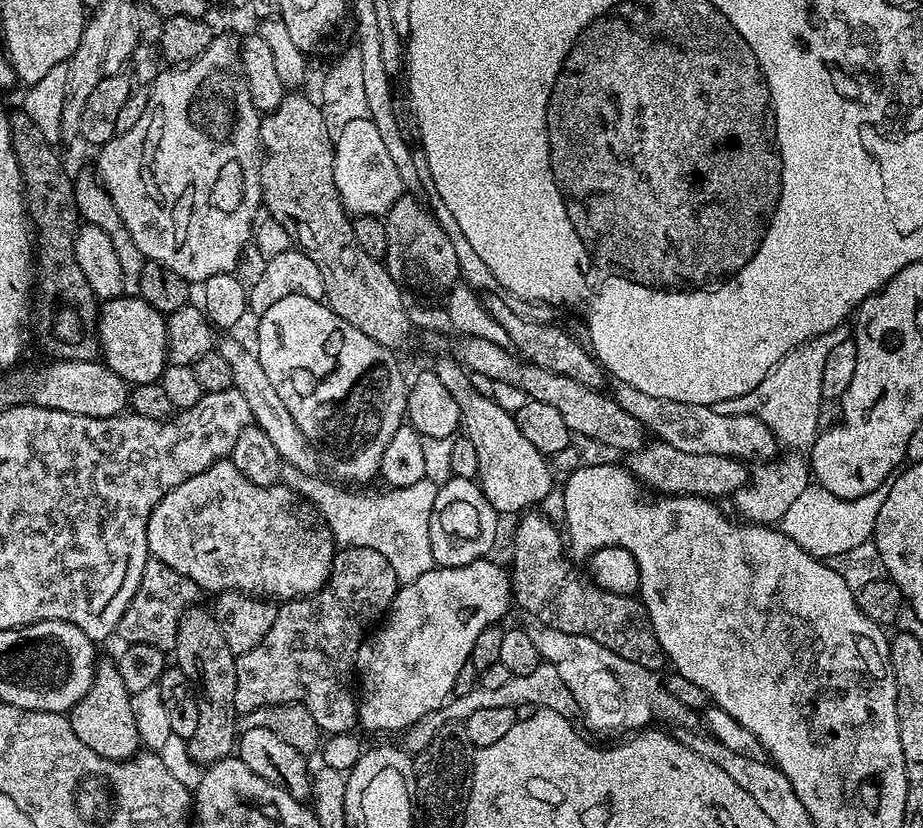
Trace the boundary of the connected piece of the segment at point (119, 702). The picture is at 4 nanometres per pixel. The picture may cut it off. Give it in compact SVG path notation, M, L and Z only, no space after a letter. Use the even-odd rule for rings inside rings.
M101 659L97 663L90 690L86 690L83 698L72 707L68 721L79 740L86 742L94 754L102 754L102 758L130 760L141 751L138 725L134 723L132 693L126 690L122 682L122 674L118 674L115 659Z

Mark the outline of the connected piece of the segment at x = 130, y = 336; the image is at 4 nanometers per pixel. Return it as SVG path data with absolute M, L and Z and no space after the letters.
M136 294L105 300L98 308L98 335L102 363L114 370L125 384L155 384L168 363L168 322L165 313L154 310Z

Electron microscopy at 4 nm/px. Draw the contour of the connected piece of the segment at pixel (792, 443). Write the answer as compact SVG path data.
M799 344L794 350L787 352L780 361L784 366L778 370L778 374L768 382L767 378L763 377L762 382L756 386L754 391L746 392L733 400L717 400L714 407L718 410L718 414L750 414L757 416L763 424L774 435L781 445L784 444L796 454L804 454L811 449L815 444L817 436L822 431L820 425L820 407L822 407L822 369L826 367L826 358L834 348L808 348L804 344Z

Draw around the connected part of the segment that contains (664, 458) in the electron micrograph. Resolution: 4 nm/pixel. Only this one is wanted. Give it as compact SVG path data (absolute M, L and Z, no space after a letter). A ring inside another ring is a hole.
M645 443L638 452L627 457L626 467L641 485L653 488L660 496L735 497L750 480L750 470L743 460L722 454L685 454L669 444Z

